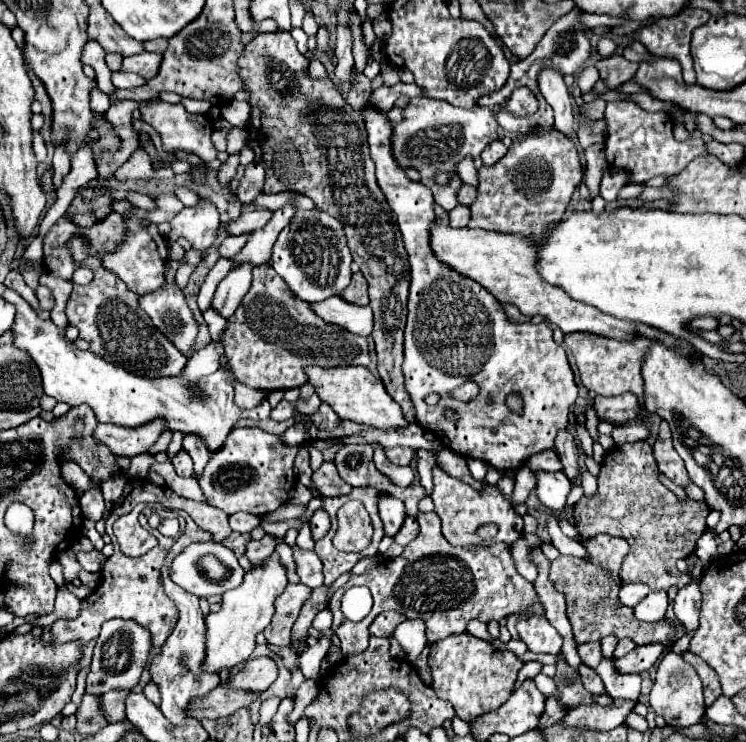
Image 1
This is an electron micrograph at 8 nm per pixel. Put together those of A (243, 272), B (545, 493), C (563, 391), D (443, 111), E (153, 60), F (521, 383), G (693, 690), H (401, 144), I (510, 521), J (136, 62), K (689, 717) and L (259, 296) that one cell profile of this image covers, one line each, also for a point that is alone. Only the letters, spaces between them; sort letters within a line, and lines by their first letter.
A
B
C F
D H
E J
G K
I
L

